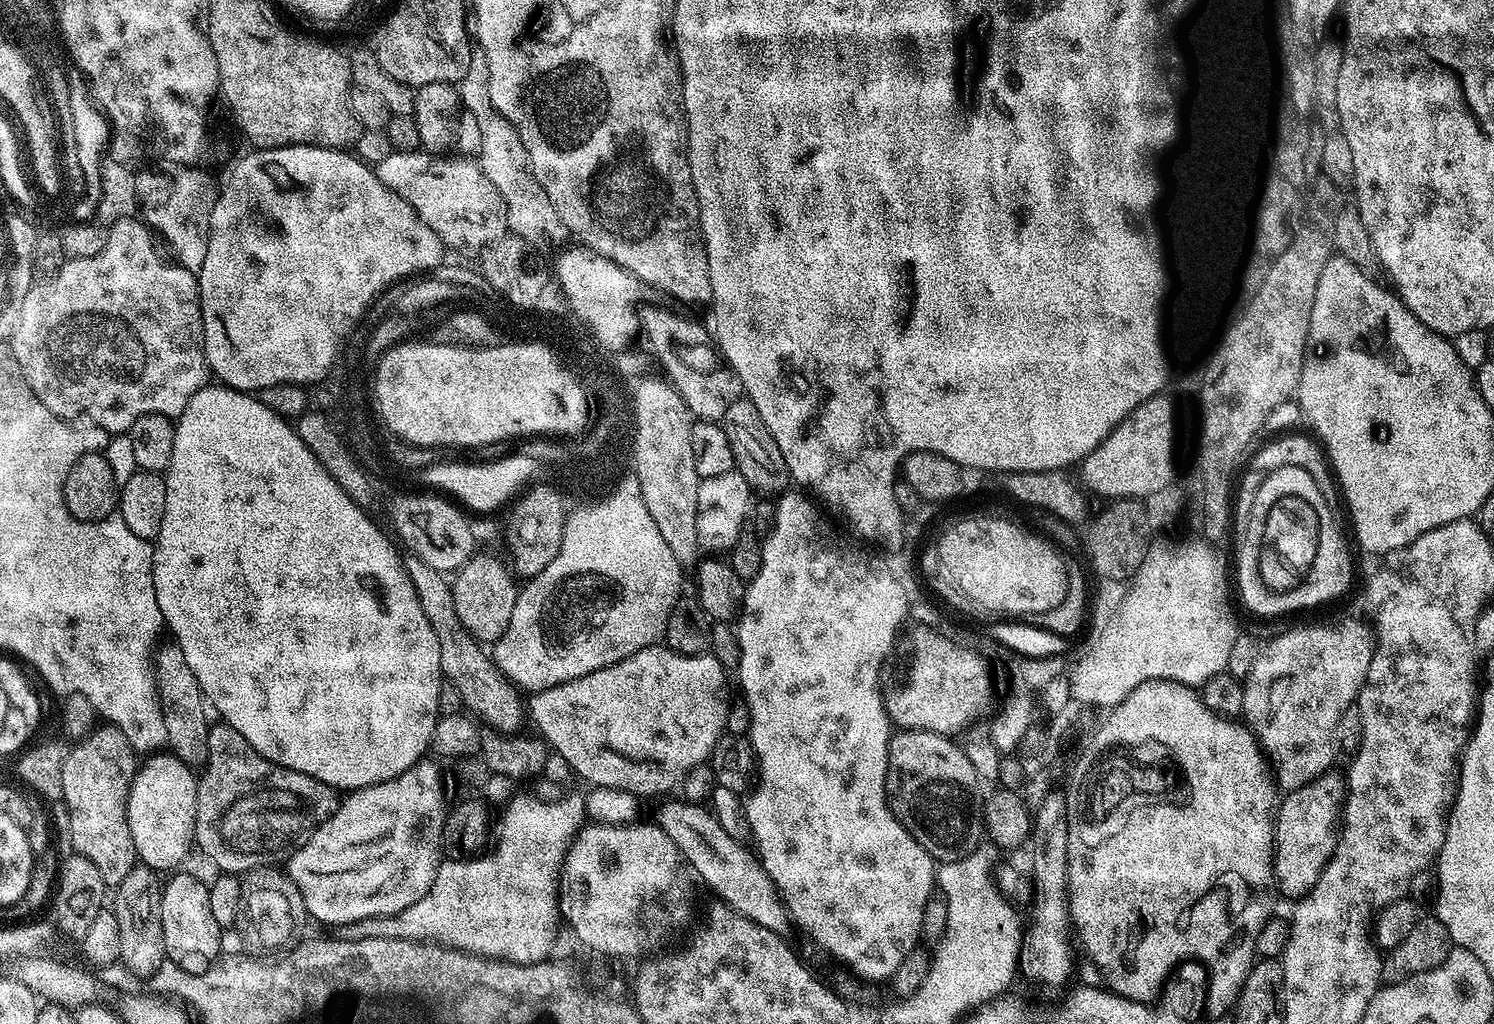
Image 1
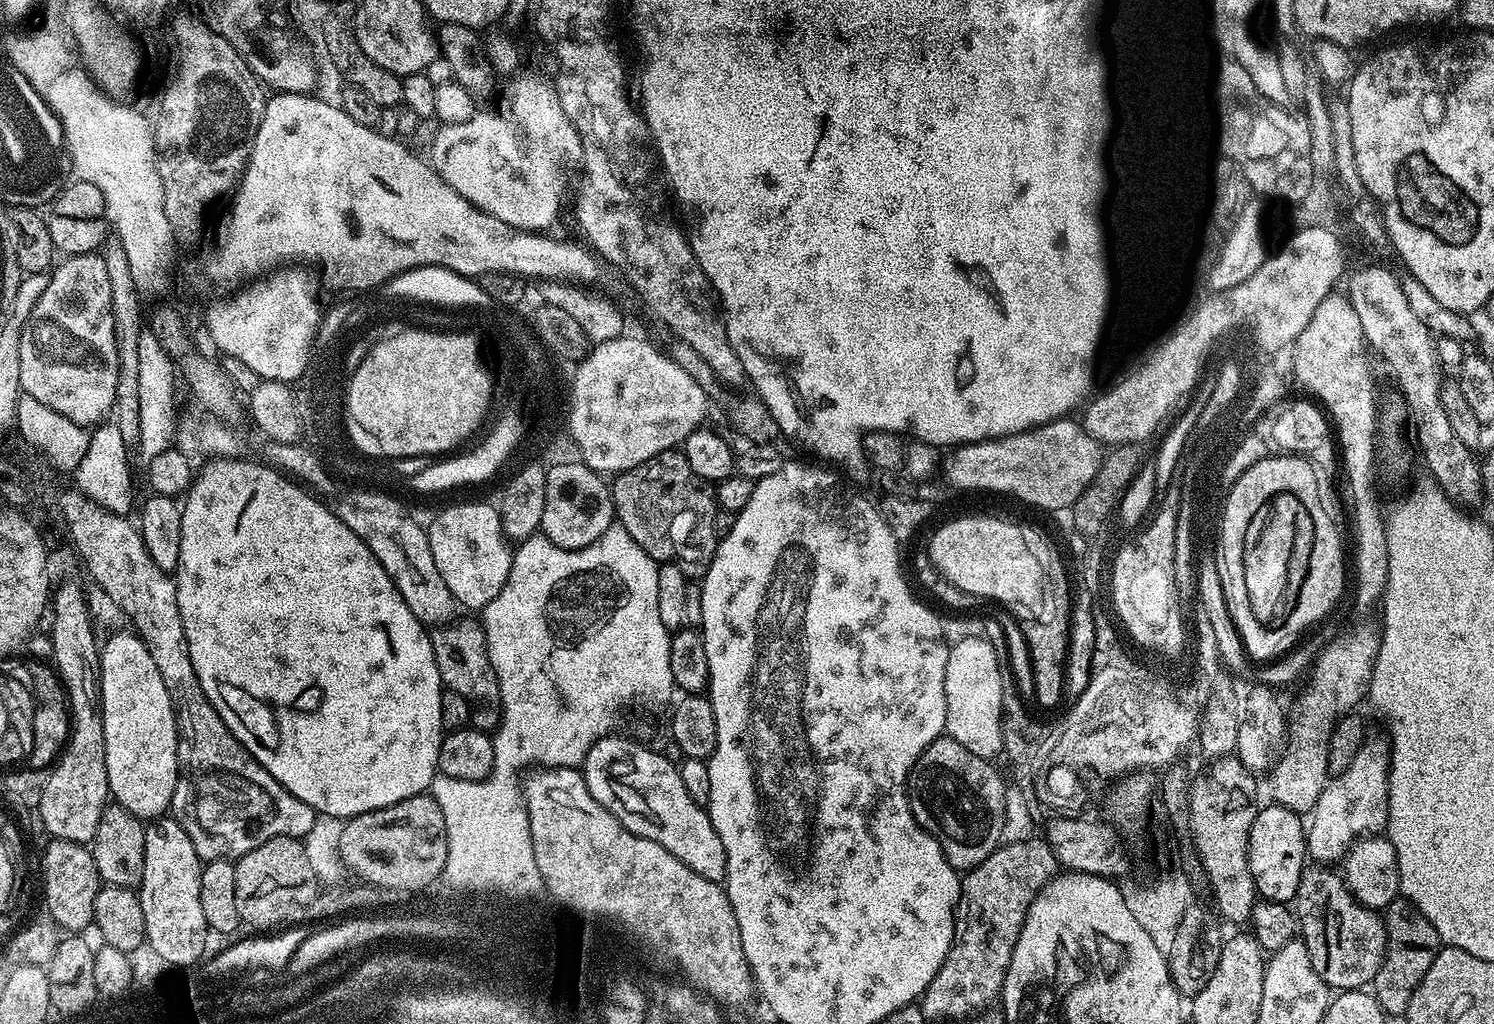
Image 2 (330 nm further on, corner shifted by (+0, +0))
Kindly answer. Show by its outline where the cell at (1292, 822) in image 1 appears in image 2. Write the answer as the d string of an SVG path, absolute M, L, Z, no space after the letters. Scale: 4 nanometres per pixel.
M1269 803L1261 807L1254 818L1254 826L1250 826L1250 842L1248 843L1250 874L1254 874L1254 886L1257 893L1263 899L1272 900L1275 904L1288 904L1295 901L1299 880L1306 867L1307 856L1308 838L1301 813L1291 812L1280 804Z

